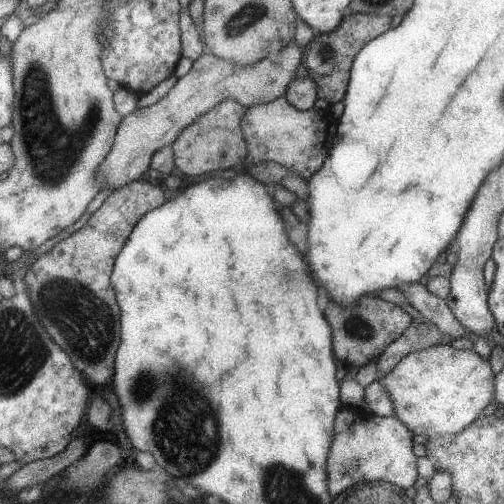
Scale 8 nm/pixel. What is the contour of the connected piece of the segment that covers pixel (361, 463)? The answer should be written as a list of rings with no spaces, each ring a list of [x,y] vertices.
[[[352,406],[341,408],[333,418],[333,440],[331,440],[331,448],[329,448],[331,454],[327,454],[329,462],[325,464],[327,474],[329,474],[329,480],[327,480],[329,482],[327,484],[329,494],[337,496],[354,484],[371,484],[376,481],[386,482],[403,490],[413,486],[413,482],[417,478],[417,472],[415,472],[415,460],[417,458],[411,452],[411,446],[413,444],[411,444],[409,430],[397,418],[375,416],[370,412],[363,412],[363,408],[353,408]]]

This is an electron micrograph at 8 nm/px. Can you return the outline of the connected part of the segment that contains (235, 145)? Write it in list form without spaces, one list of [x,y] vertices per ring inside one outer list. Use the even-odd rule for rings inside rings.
[[[226,99],[201,114],[180,132],[180,136],[170,144],[174,158],[174,173],[179,177],[201,176],[211,170],[232,168],[244,161],[247,152],[241,121],[247,108],[235,100]]]

